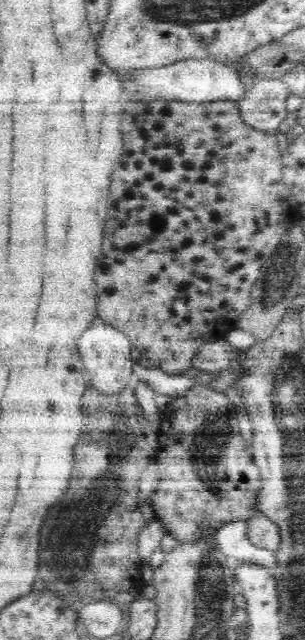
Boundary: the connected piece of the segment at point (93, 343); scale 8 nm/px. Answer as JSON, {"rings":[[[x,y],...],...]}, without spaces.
{"rings":[[[95,318],[78,339],[79,356],[85,370],[89,372],[88,387],[108,396],[118,394],[127,386],[133,386],[130,383],[134,364],[131,360],[131,347],[131,340],[125,333],[101,321],[101,318]]]}

